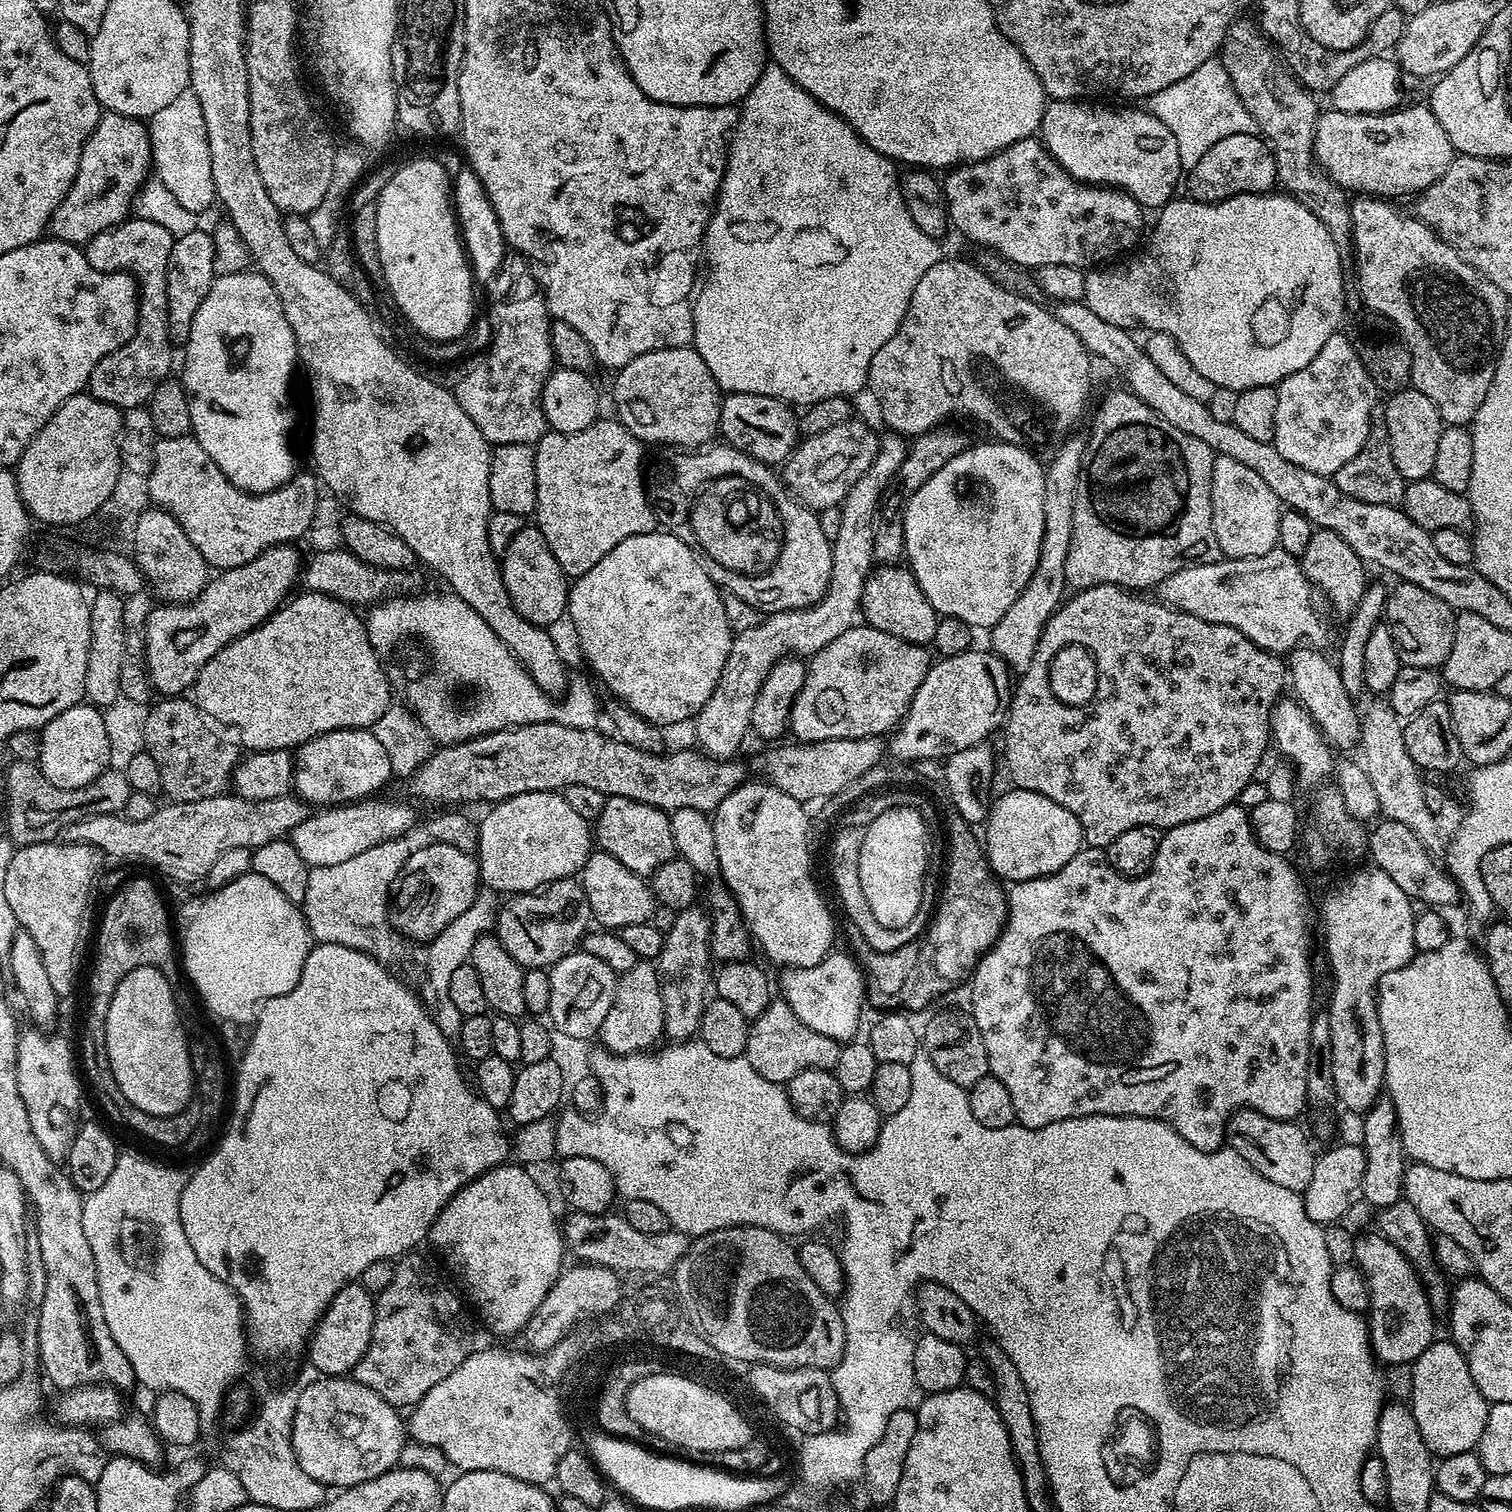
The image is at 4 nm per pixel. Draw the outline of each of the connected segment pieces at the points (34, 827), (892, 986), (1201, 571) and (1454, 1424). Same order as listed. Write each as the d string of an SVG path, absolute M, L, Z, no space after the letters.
M14 760L8 770L3 773L4 778L4 808L8 811L7 835L12 837L15 845L26 844L41 845L49 843L50 836L44 833L44 827L51 822L52 816L59 812L76 812L80 816L115 816L123 813L126 806L126 798L130 798L133 792L126 774L116 766L110 766L94 782L90 782L85 788L75 788L74 790L62 790L54 786L44 775L40 773L39 767L31 760Z
M956 811L948 816L948 869L944 872L944 889L940 892L940 905L928 924L928 929L920 937L909 939L898 946L898 950L876 952L869 944L861 943L859 963L866 977L866 1000L869 1005L880 1010L903 1010L917 1014L928 1008L939 996L952 992L960 983L967 981L979 966L980 960L990 951L996 939L1004 930L1008 918L1008 897L1005 885L992 871L988 854L984 850L981 837L974 833L973 825L967 824Z
M1279 546L1254 558L1221 558L1187 564L1182 570L1174 570L1170 578L1162 578L1154 596L1169 608L1194 614L1194 618L1230 626L1268 652L1288 654L1305 641L1316 646L1328 636L1316 605L1317 589L1306 578L1299 559Z
M1433 1339L1431 1346L1422 1350L1422 1354L1410 1365L1412 1417L1414 1422L1418 1422L1422 1442L1426 1442L1436 1458L1473 1451L1482 1438L1482 1430L1486 1430L1486 1414L1490 1407L1478 1386L1474 1386L1474 1378L1470 1378L1470 1366L1464 1351L1451 1339L1440 1339Z

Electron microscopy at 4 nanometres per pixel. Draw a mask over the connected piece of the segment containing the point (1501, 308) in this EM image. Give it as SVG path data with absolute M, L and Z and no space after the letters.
M1357 195L1351 201L1353 216L1352 232L1352 255L1354 263L1356 262L1356 284L1360 287L1360 296L1364 299L1364 304L1368 308L1373 308L1377 317L1383 318L1395 328L1396 333L1400 335L1405 346L1408 347L1408 353L1412 359L1412 383L1411 387L1417 388L1434 406L1438 406L1438 414L1443 418L1445 425L1448 426L1468 426L1472 419L1482 408L1482 398L1486 398L1486 390L1490 390L1490 382L1494 382L1494 370L1496 369L1496 357L1500 354L1500 349L1504 342L1504 332L1506 322L1510 319L1508 312L1509 297L1505 296L1494 282L1490 282L1485 276L1480 276L1474 270L1474 266L1467 264L1442 237L1439 236L1430 225L1422 223L1415 215L1403 212L1400 208L1395 208L1393 201L1388 198L1377 198L1375 196Z

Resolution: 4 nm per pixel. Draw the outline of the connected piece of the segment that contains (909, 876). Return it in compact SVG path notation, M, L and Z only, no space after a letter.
M904 807L888 808L884 812L880 812L878 818L874 818L868 823L867 828L864 829L862 858L858 858L858 878L862 878L862 890L866 894L866 903L870 905L870 911L874 913L874 918L878 918L878 922L882 922L882 926L890 926L891 928L908 928L911 925L911 920L919 914L920 903L924 900L924 875L928 872L928 828L924 825L924 816L916 808Z

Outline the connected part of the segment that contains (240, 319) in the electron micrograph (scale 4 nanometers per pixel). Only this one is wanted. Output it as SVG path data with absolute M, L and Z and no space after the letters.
M259 270L217 276L194 314L188 343L183 345L182 352L182 383L190 402L191 435L210 454L214 466L244 492L272 492L291 480L298 465L292 461L292 448L288 445L288 412L284 408L292 404L288 387L298 357L294 330L286 322L282 302L272 283Z

